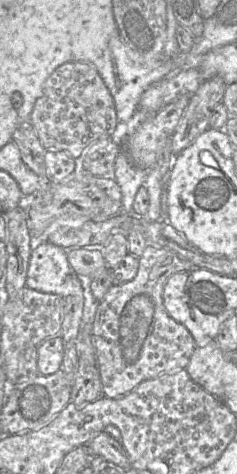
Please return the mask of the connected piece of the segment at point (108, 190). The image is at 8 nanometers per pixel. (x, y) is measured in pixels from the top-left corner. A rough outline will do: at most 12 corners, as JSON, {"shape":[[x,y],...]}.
{"shape":[[73,173],[22,199],[35,246],[58,218],[122,211],[113,178]]}

